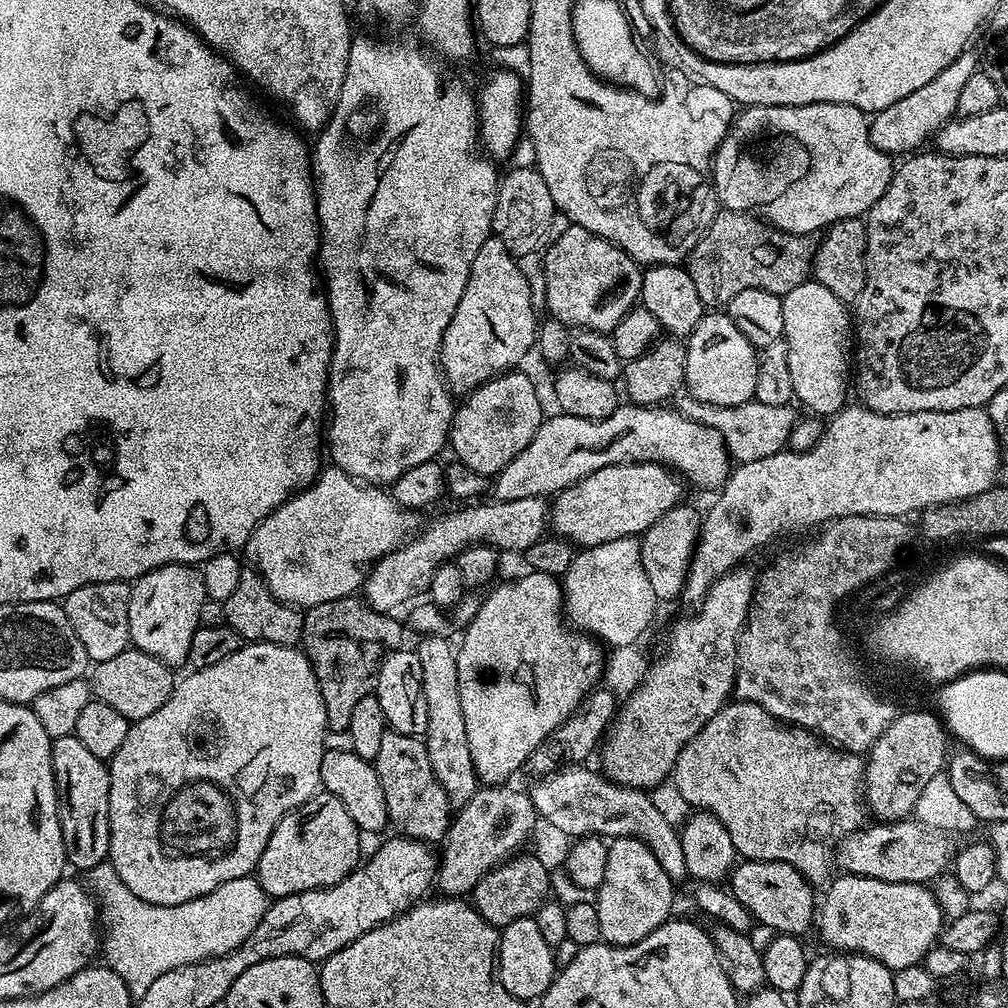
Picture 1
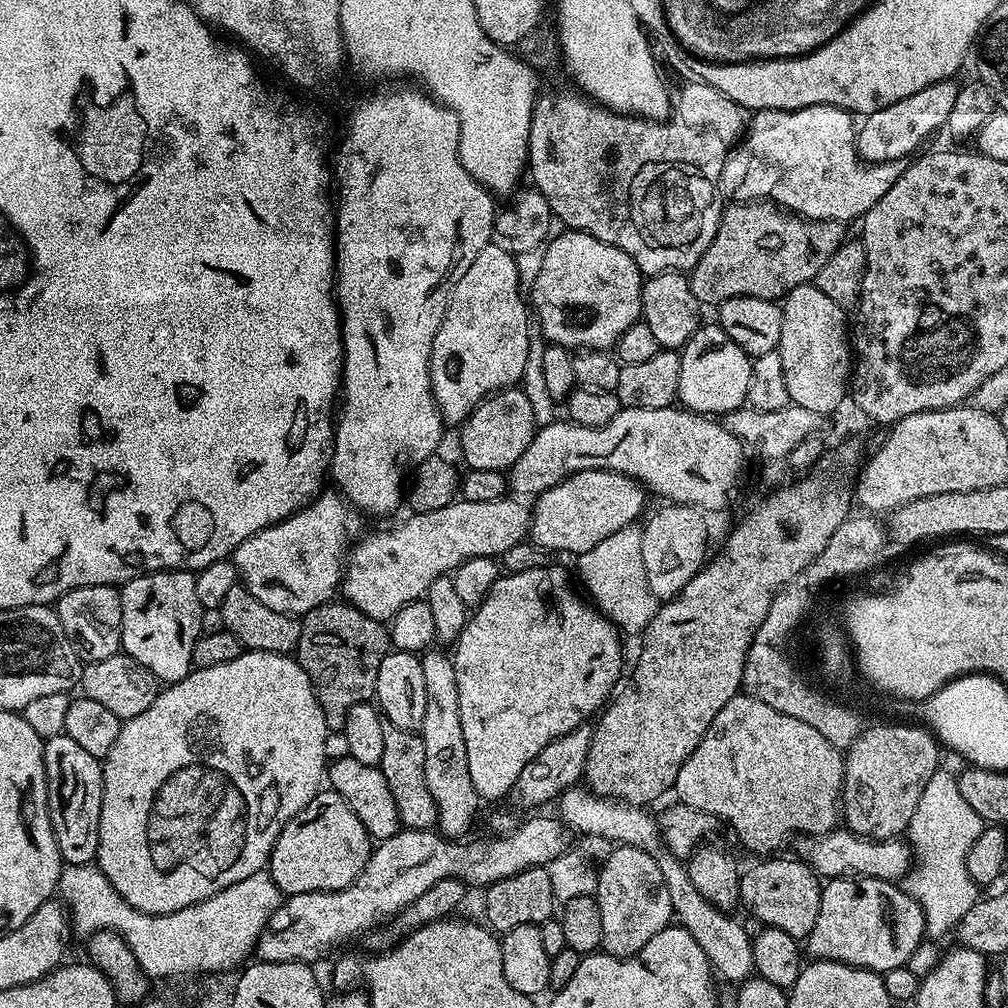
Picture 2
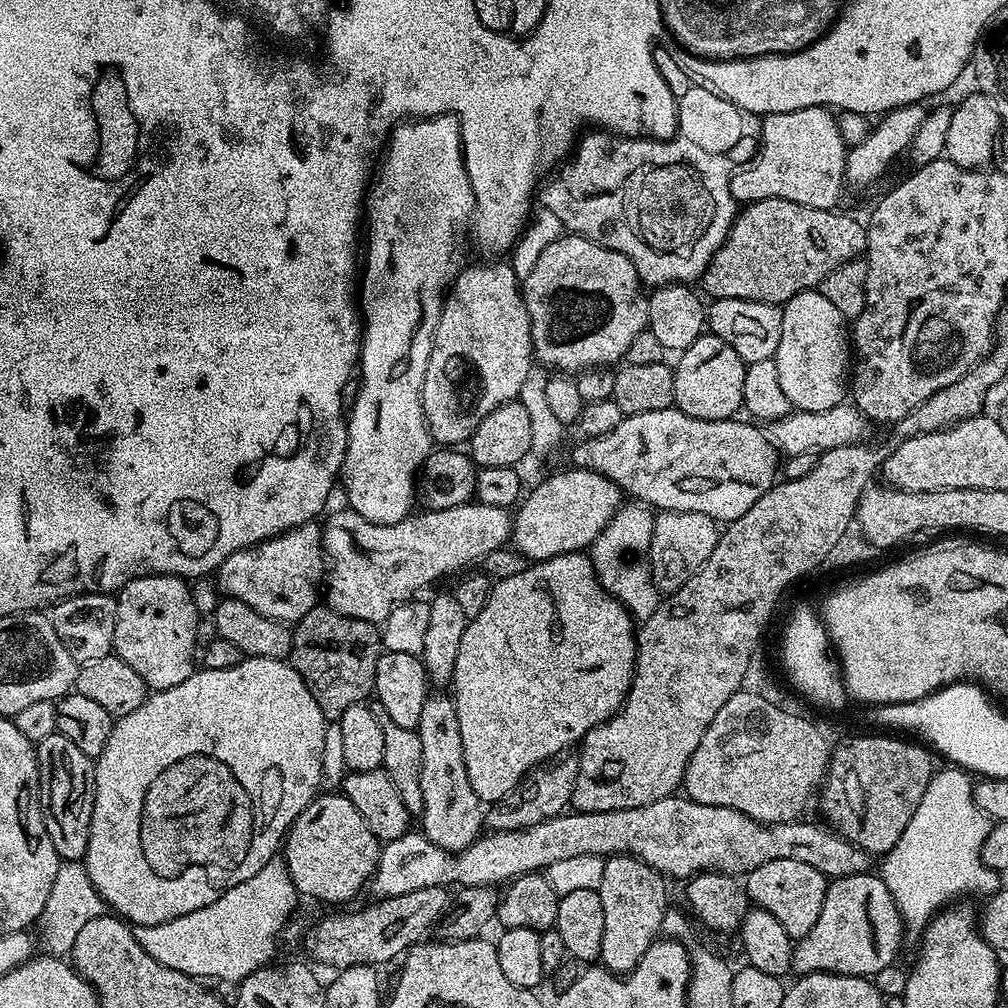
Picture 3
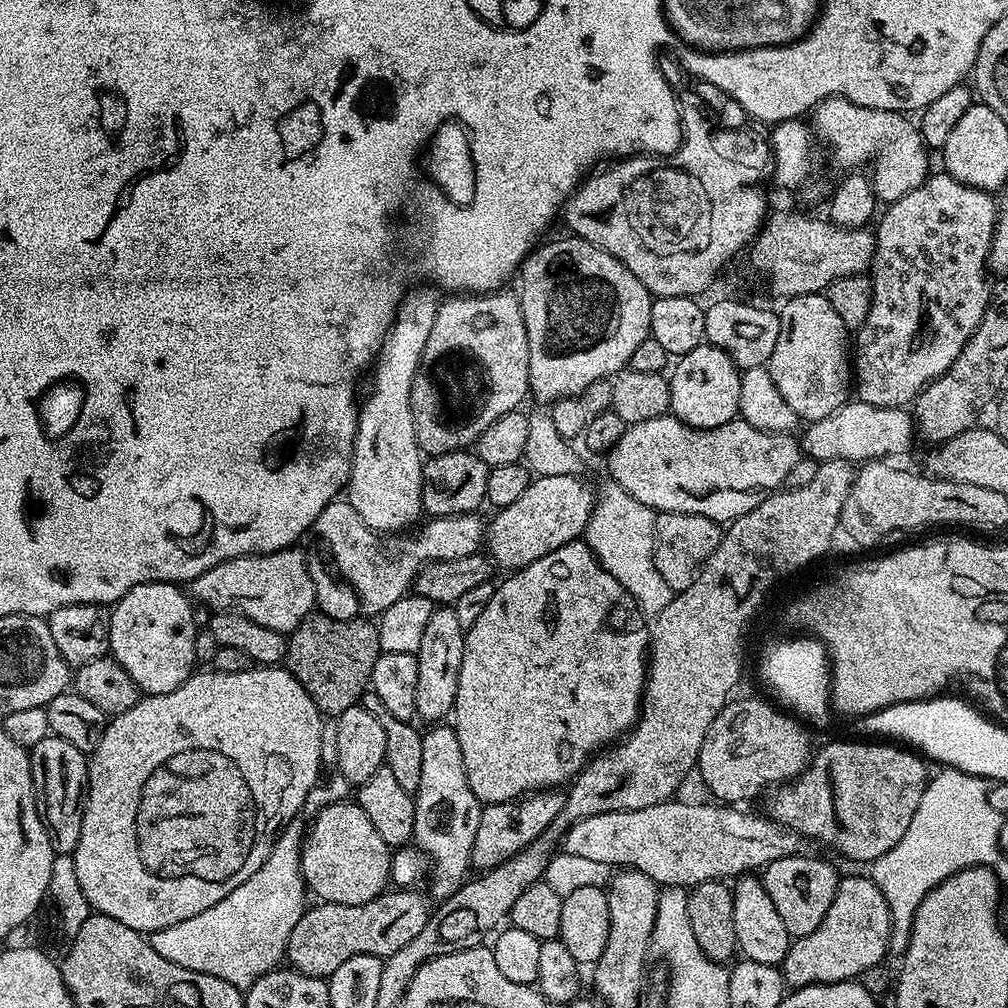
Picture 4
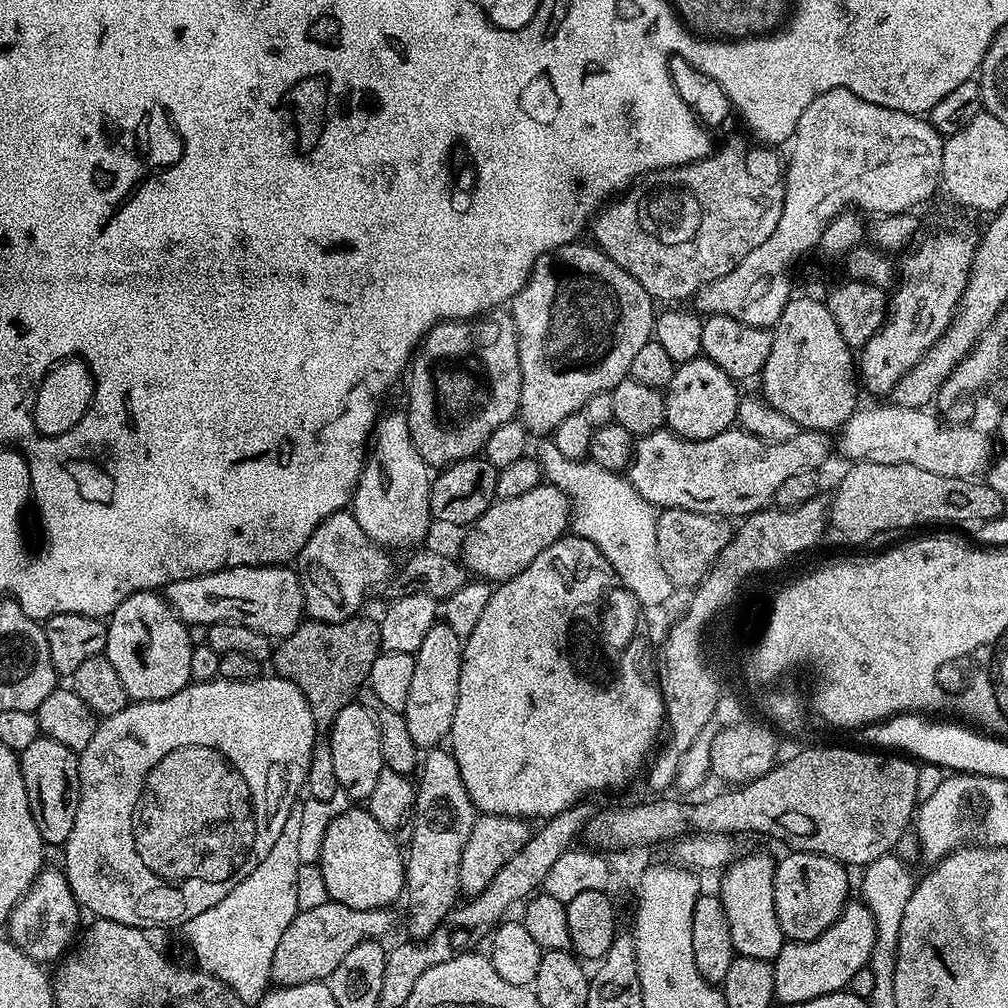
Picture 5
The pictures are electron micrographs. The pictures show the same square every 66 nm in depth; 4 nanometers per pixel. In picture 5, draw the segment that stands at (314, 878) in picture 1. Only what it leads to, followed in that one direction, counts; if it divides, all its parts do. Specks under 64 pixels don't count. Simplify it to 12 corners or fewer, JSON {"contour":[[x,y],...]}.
{"contour":[[351,806],[328,827],[318,865],[329,901],[392,908],[406,856]]}

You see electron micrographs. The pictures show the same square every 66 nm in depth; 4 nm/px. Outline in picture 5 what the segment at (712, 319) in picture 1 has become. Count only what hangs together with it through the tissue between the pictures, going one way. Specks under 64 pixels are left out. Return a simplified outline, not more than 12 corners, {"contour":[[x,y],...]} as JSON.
{"contour":[[702,354],[664,392],[667,431],[714,438],[736,424],[741,397]]}

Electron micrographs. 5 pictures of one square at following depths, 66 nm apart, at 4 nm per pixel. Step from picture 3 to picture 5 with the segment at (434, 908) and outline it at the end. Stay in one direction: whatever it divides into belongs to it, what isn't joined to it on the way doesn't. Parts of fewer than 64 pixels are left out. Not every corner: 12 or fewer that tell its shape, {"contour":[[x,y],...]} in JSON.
{"contour":[[392,908],[299,910],[274,950],[271,983],[327,981]]}

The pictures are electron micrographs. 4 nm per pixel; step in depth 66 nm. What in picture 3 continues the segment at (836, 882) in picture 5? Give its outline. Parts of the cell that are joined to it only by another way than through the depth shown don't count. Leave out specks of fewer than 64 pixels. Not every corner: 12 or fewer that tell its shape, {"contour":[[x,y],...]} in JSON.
{"contour":[[794,858],[762,862],[743,881],[792,936],[810,934],[830,880]]}

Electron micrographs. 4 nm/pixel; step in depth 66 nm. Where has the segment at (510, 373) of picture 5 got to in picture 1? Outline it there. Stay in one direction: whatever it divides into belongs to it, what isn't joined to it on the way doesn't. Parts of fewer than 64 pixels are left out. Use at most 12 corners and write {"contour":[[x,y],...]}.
{"contour":[[495,235],[470,266],[440,371],[467,394],[515,369],[538,312]]}

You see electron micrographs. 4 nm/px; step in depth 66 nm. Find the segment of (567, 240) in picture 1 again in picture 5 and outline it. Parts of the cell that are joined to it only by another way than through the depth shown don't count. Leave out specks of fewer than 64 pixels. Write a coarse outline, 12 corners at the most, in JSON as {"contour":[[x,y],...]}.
{"contour":[[591,243],[512,301],[519,419],[551,434],[628,376],[657,309]]}

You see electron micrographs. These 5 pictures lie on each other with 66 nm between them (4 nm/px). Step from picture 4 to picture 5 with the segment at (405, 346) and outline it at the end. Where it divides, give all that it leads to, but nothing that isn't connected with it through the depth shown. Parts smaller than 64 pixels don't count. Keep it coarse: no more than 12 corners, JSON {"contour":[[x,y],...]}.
{"contour":[[403,411],[381,415],[350,511],[385,549],[434,524]]}

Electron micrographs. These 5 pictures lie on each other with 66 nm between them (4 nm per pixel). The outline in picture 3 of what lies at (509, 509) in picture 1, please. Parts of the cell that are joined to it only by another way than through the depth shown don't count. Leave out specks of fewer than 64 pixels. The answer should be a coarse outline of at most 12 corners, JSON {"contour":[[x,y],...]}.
{"contour":[[475,502],[375,524],[323,521],[326,604],[390,610],[512,535]]}

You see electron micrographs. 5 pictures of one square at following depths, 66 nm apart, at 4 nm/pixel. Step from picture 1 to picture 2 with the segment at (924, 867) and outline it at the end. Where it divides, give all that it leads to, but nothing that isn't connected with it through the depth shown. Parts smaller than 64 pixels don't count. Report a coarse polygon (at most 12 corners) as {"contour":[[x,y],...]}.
{"contour":[[837,826],[795,837],[795,855],[828,880],[903,881],[914,853]]}

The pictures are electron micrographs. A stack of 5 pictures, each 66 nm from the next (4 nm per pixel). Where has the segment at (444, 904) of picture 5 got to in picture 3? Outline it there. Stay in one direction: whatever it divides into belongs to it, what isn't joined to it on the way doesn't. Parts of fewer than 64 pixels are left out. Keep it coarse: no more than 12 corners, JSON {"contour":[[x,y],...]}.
{"contour":[[429,695],[422,738],[425,838],[461,852],[486,828],[453,697]]}

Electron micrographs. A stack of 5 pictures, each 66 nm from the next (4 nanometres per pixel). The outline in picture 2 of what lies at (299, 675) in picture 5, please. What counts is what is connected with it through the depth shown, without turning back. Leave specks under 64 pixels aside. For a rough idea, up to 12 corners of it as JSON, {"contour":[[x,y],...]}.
{"contour":[[353,604],[300,620],[294,658],[330,726],[376,695],[390,632]]}

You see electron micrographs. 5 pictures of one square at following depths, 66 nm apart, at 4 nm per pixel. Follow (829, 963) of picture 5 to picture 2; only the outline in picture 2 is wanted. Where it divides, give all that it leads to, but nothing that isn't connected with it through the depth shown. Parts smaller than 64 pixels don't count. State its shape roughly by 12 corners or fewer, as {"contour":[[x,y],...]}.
{"contour":[[828,880],[806,952],[885,973],[926,936],[899,883]]}

